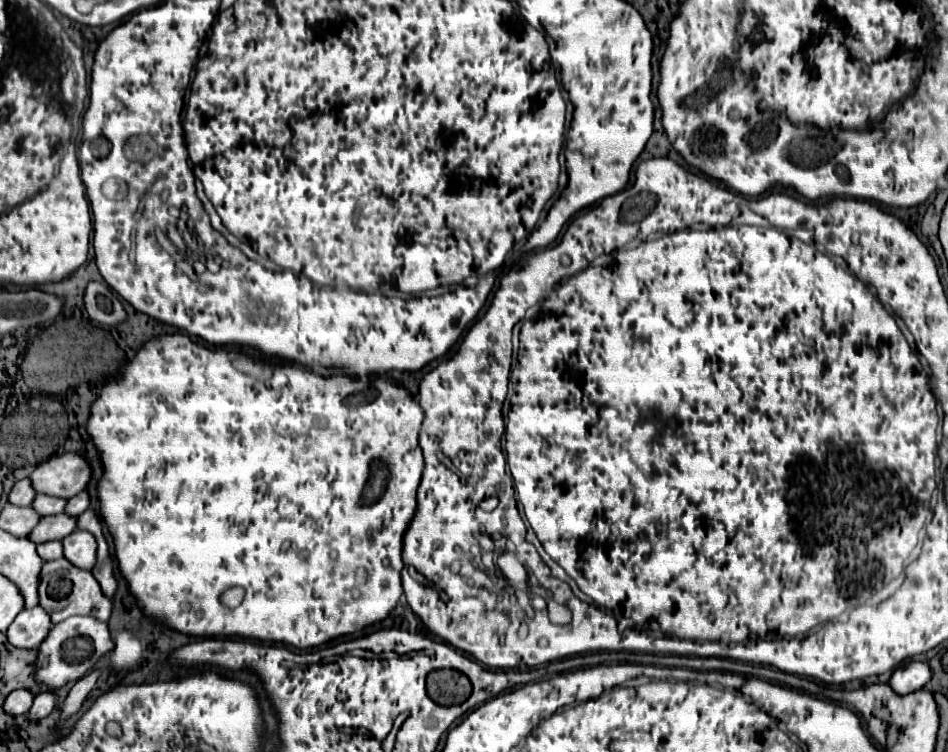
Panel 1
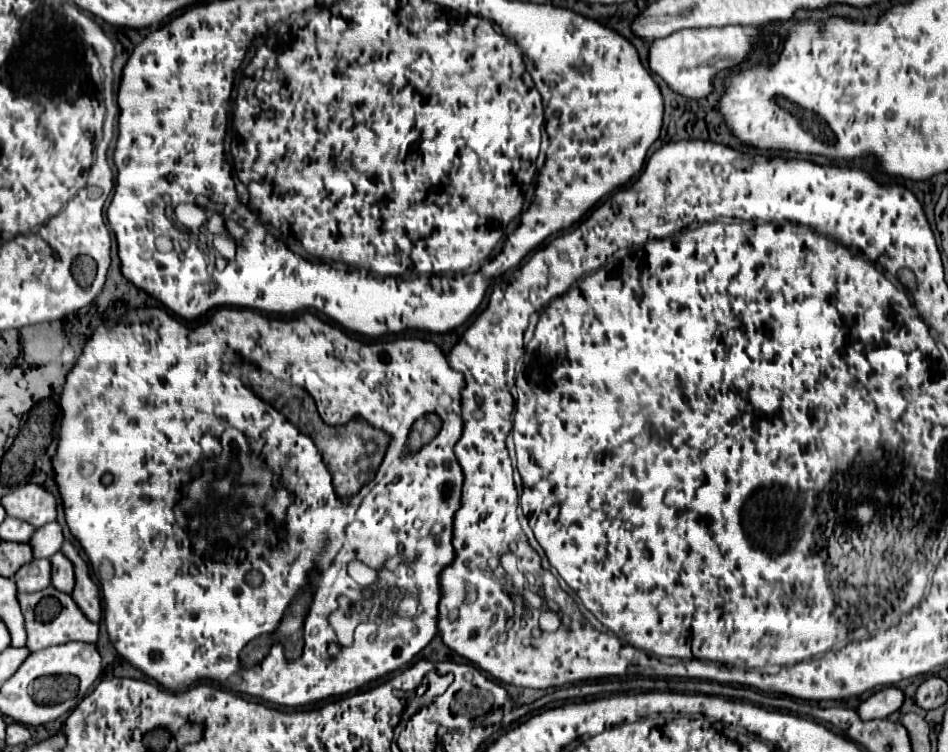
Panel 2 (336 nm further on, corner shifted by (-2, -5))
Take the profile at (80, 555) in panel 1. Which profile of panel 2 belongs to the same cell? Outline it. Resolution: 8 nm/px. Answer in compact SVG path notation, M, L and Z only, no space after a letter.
M61 552L51 556L51 586L55 586L55 590L65 594L71 594L75 586L73 566Z

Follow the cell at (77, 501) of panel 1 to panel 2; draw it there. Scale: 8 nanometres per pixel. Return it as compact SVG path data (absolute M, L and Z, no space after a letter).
M51 522L35 530L35 534L29 540L33 558L51 558L55 552L61 550L61 544L63 544L63 532L57 522Z

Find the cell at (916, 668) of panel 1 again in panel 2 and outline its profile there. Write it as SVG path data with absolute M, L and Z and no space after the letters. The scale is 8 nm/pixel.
M895 686L883 688L879 692L875 692L873 696L869 696L865 702L859 704L859 718L863 720L875 720L875 718L887 718L891 714L895 714L901 704L903 704L903 692Z

